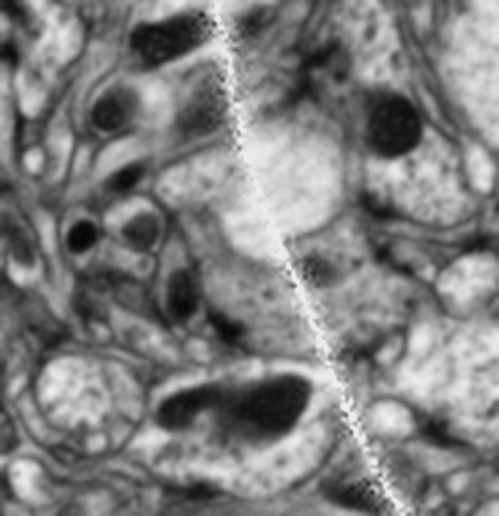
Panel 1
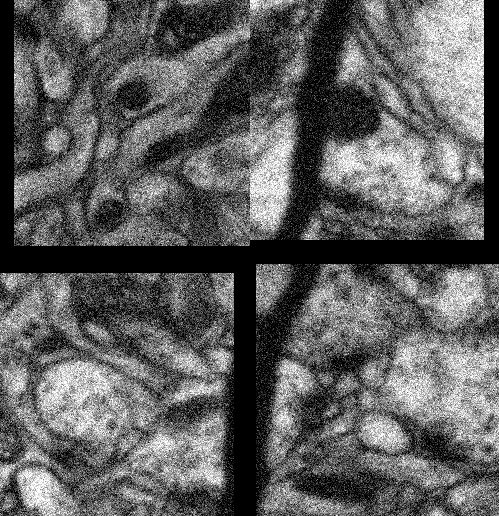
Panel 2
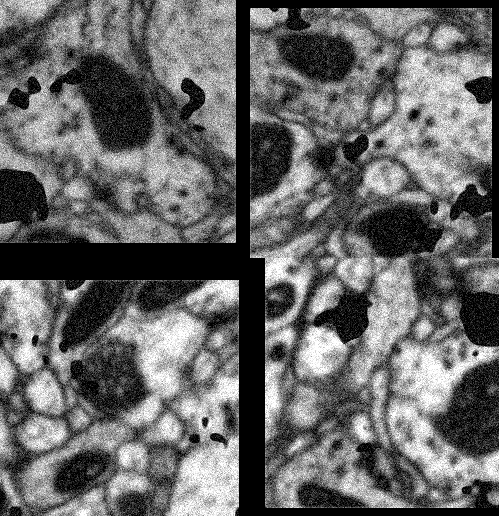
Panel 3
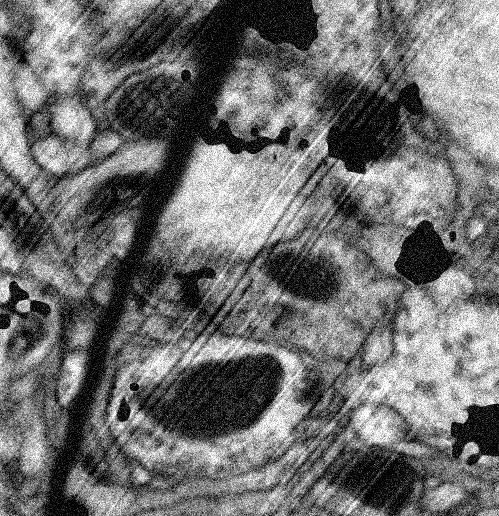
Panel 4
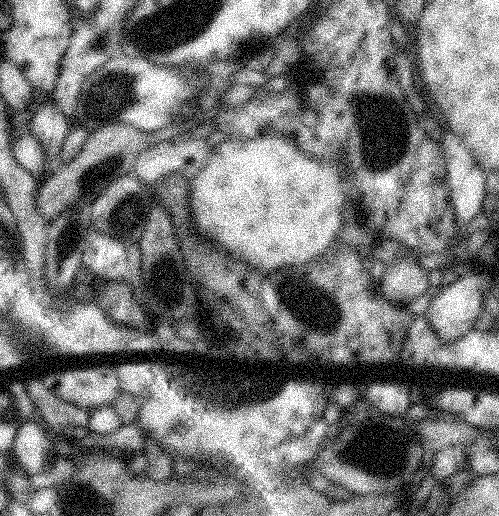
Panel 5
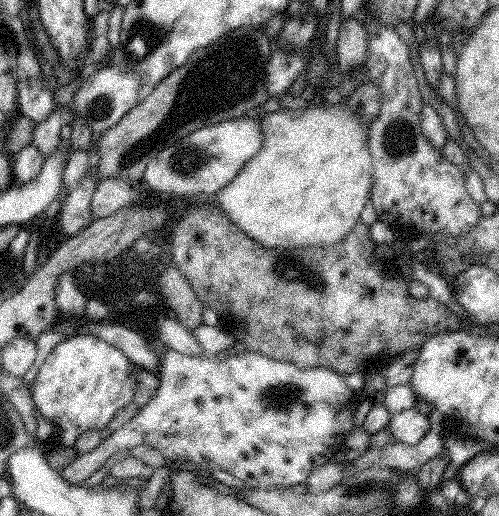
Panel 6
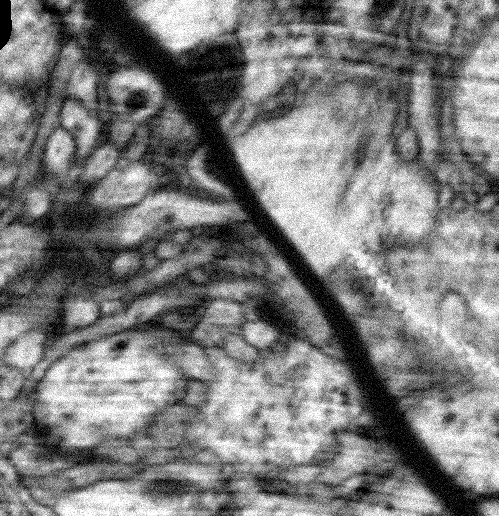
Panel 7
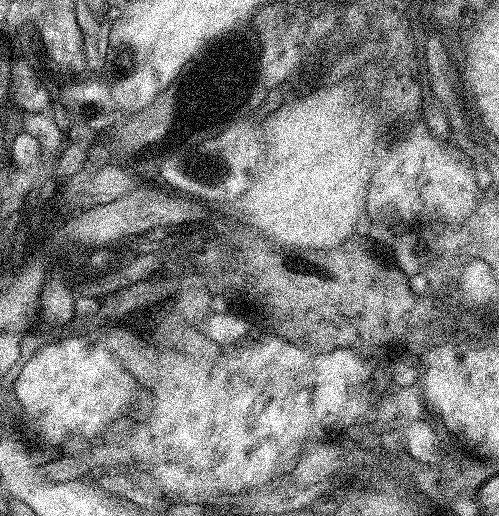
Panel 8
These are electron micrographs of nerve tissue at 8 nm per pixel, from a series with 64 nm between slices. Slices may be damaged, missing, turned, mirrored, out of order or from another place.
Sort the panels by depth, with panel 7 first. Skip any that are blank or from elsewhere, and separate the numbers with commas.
7, 8, 6, 2, 1, 5, 4, 3

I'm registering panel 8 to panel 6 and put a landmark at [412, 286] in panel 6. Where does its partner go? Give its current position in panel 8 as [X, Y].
[412, 279]

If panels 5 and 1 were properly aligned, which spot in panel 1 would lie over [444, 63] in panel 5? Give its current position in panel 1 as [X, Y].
[456, 71]

